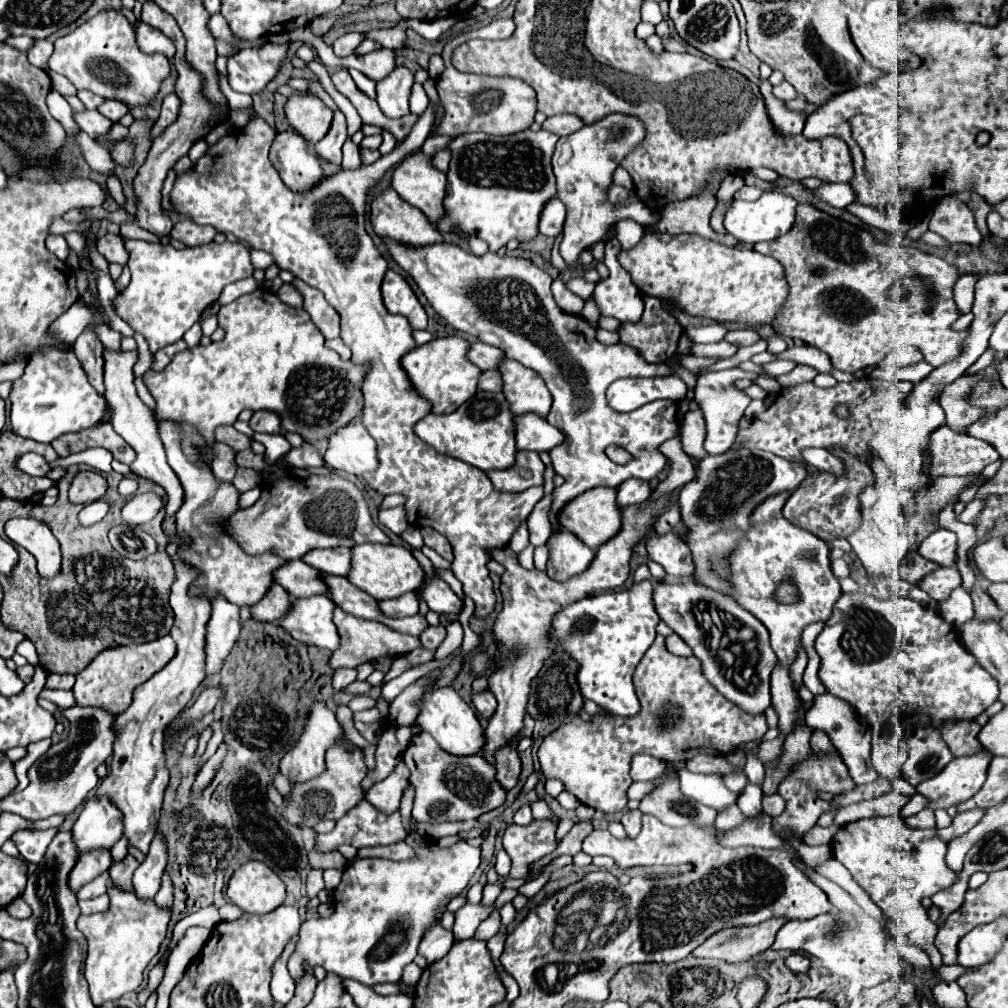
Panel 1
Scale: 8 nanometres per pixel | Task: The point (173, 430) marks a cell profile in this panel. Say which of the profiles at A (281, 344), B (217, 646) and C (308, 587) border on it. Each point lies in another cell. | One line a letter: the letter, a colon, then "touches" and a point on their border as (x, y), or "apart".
A: touches (168, 420)
B: touches (227, 599)
C: touches (275, 571)

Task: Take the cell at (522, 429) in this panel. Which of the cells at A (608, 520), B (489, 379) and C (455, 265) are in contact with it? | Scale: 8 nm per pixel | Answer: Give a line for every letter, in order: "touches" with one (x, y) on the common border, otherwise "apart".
A: apart
B: apart
C: touches (557, 429)

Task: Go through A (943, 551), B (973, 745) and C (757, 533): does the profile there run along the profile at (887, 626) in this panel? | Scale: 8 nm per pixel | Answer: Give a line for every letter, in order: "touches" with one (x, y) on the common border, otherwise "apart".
A: apart
B: touches (957, 721)
C: touches (832, 607)

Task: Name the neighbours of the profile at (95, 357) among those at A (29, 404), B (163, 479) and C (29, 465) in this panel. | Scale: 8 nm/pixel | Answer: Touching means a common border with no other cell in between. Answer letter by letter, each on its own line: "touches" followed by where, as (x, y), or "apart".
A: touches (85, 374)
B: touches (102, 371)
C: apart

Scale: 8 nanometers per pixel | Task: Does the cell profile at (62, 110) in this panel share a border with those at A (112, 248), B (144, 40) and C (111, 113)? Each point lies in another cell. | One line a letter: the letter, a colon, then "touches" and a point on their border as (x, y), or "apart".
A: apart
B: apart
C: apart

